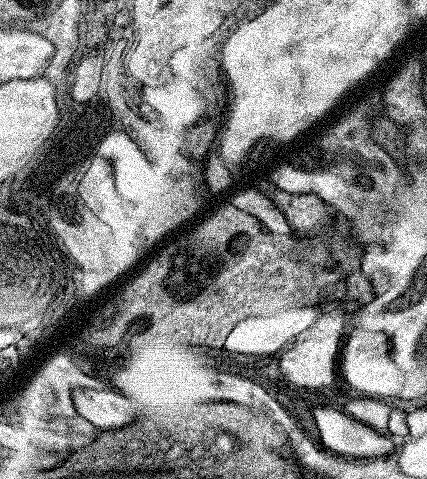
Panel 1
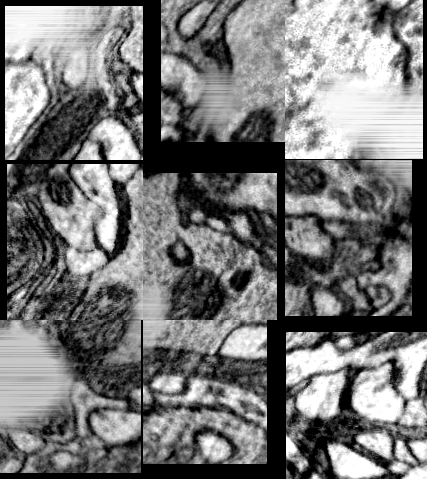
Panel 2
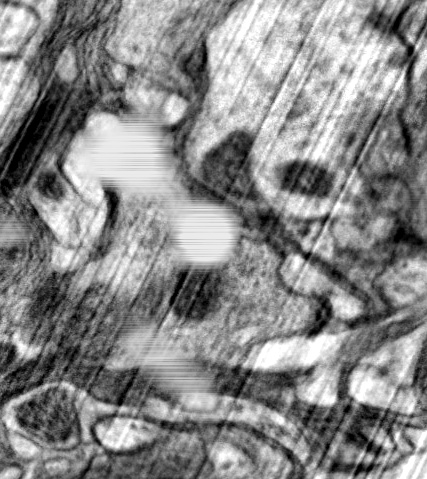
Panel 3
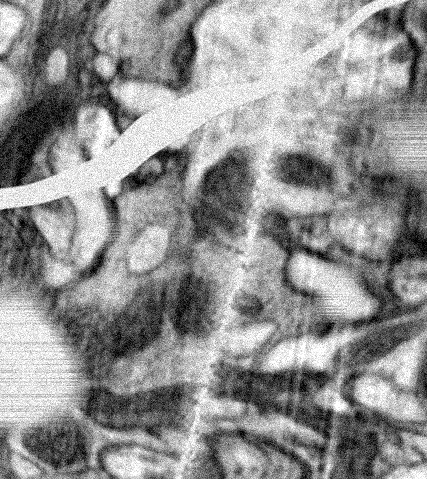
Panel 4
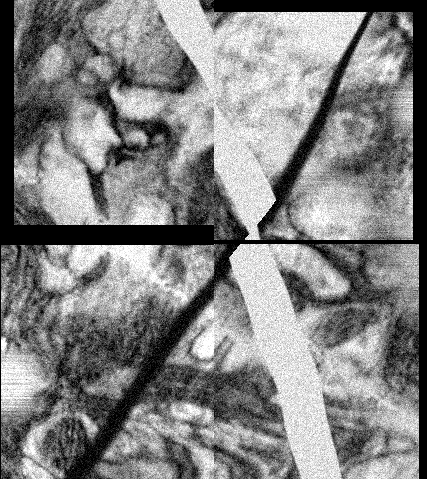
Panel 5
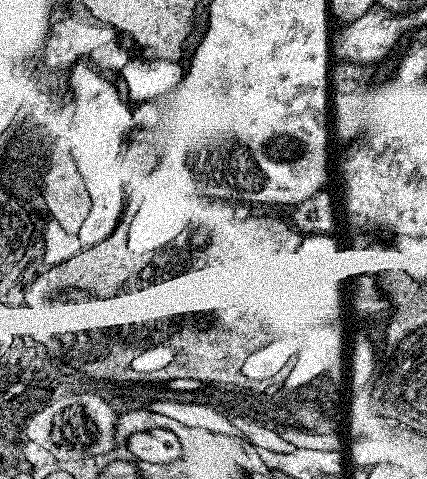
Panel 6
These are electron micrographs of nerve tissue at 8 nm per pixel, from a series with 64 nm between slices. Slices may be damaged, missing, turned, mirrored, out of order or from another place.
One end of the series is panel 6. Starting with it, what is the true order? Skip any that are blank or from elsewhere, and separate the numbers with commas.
6, 5, 4, 3, 2, 1

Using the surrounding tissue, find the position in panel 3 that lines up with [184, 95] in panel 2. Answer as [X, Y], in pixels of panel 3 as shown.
[166, 113]

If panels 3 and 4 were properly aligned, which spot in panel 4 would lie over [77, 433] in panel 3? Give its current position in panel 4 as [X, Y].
[82, 458]

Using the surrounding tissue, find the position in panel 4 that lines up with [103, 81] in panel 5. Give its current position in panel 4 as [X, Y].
[103, 80]

